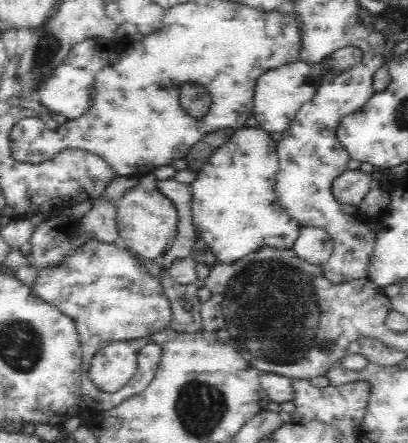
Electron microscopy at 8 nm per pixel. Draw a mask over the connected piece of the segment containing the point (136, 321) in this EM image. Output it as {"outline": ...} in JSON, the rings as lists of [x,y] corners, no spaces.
{"outline":[[[89,238],[57,267],[38,269],[32,290],[45,303],[51,303],[63,315],[73,319],[82,350],[81,391],[85,406],[94,413],[109,412],[126,399],[151,385],[159,367],[162,350],[155,344],[147,345],[139,354],[136,375],[119,390],[107,393],[99,390],[89,374],[95,355],[109,345],[152,337],[166,331],[172,319],[172,302],[165,296],[164,287],[131,251],[120,243],[105,243]]]}

